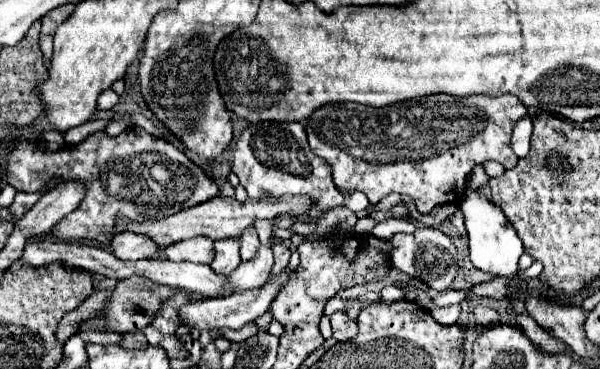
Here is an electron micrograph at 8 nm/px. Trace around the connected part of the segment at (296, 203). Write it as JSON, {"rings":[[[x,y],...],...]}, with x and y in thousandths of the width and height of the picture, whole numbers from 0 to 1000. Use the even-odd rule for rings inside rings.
{"rings":[[[472,528],[472,534],[438,534],[438,539],[412,539],[408,550],[398,550],[392,534],[355,534],[345,550],[335,550],[332,561],[315,561],[312,572],[298,572],[278,593],[265,599],[242,599],[242,604],[212,604],[212,593],[198,593],[198,615],[192,615],[195,631],[202,626],[232,626],[265,659],[265,669],[278,669],[295,653],[308,653],[318,642],[342,637],[355,653],[375,648],[375,642],[398,642],[408,615],[422,610],[428,593],[458,593],[465,583],[515,583],[522,561],[522,539],[512,528]]]}

